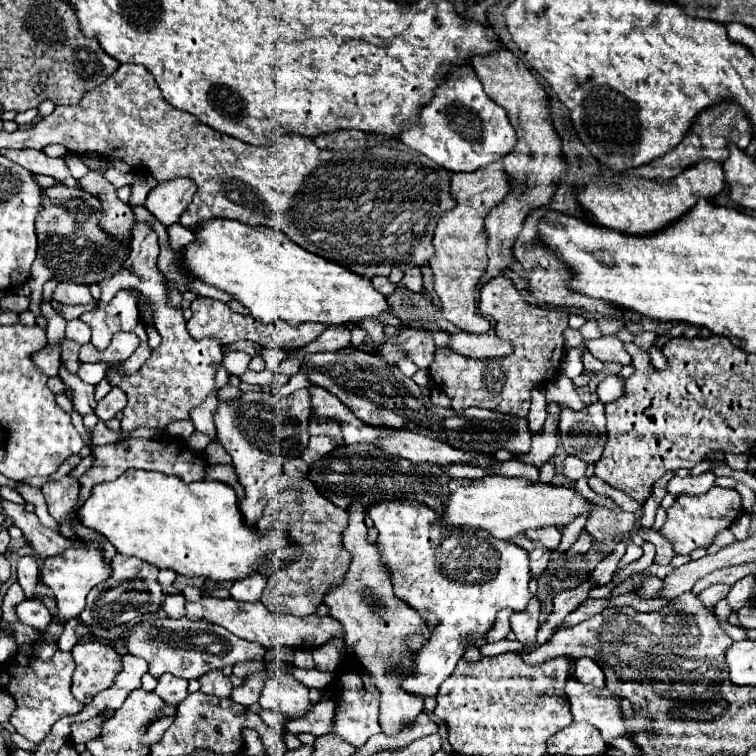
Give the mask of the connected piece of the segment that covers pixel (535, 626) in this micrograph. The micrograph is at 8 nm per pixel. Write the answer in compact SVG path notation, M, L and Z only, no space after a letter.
M532 599L524 611L514 613L514 615L510 617L512 631L516 633L518 641L520 641L524 647L530 647L530 645L536 643L536 633L538 633L538 629L540 629L540 621L538 621L540 609L542 609L540 601L538 601L538 599Z

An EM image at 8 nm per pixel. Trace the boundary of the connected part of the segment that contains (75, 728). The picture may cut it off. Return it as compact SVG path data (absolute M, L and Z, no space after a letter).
M104 709L100 715L92 717L90 721L82 721L82 723L74 723L72 725L72 741L74 743L88 743L96 737L100 737L100 729L106 723L106 719L110 719L114 715L114 709Z

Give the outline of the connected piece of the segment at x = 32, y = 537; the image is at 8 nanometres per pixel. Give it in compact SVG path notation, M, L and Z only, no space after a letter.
M2 501L2 509L8 517L12 517L14 525L22 529L24 537L28 539L28 545L34 549L40 561L46 561L46 557L52 557L54 553L62 553L62 549L68 549L70 545L74 545L54 529L44 527L36 517L36 513L28 513L22 505Z

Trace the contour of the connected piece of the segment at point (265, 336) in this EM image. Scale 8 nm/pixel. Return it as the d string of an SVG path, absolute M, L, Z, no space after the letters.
M196 297L192 301L192 319L186 323L186 329L188 329L188 333L190 333L192 339L218 337L218 341L222 341L222 345L230 345L234 341L248 339L252 343L258 343L262 348L290 351L290 349L300 349L300 347L312 343L314 339L318 339L324 333L326 325L304 323L304 325L298 325L298 327L290 327L284 321L274 321L274 323L266 325L266 323L260 323L260 321L252 319L250 315L238 315L238 313L234 313L222 301L214 301L214 299L206 299L206 297Z

